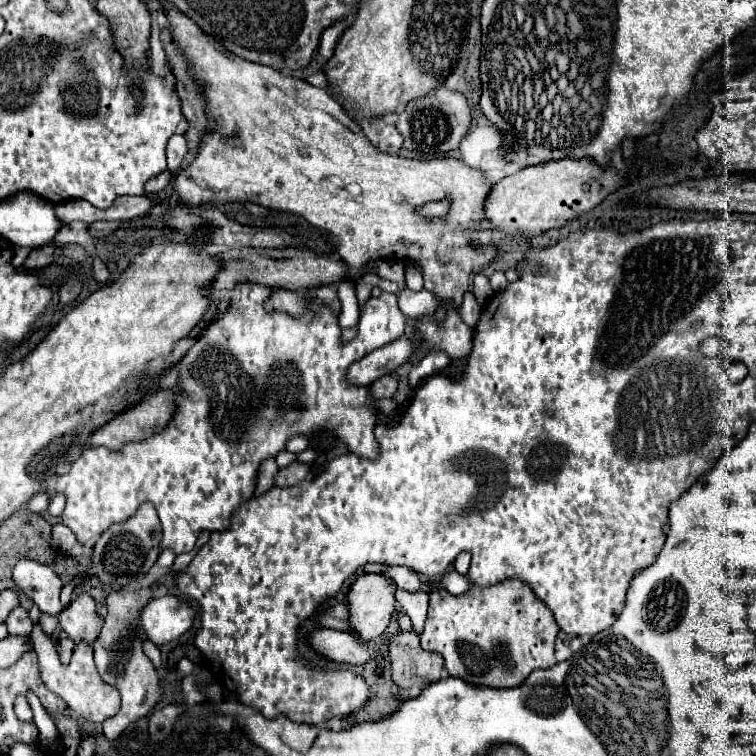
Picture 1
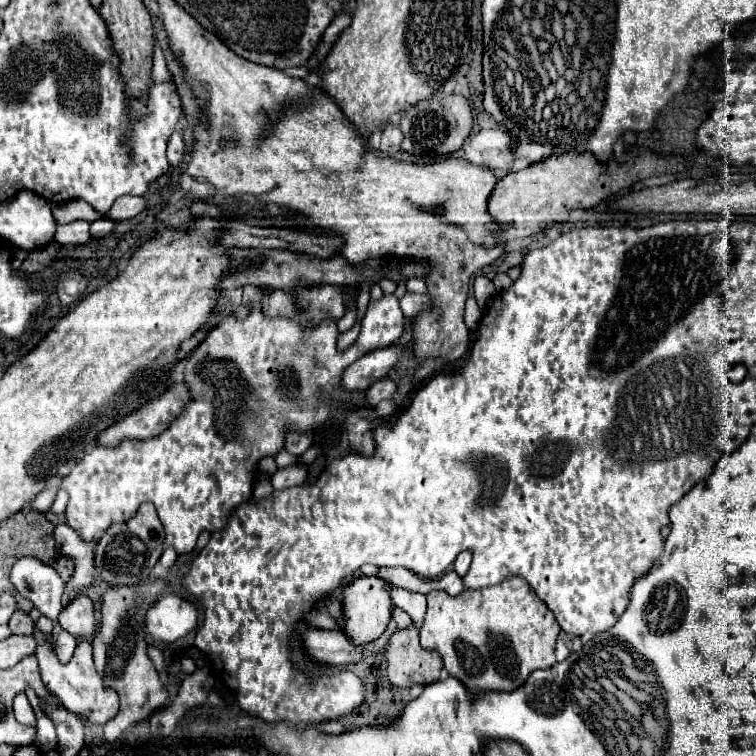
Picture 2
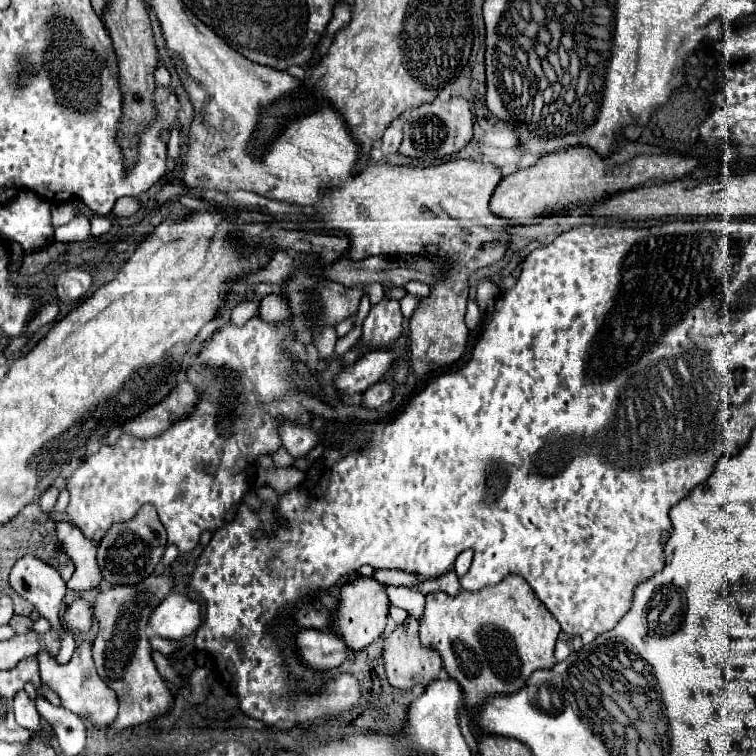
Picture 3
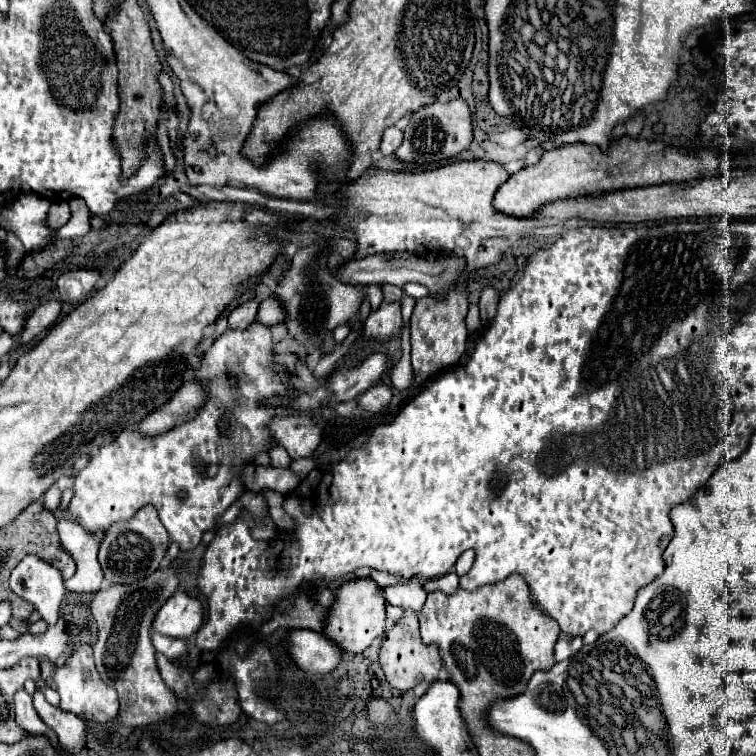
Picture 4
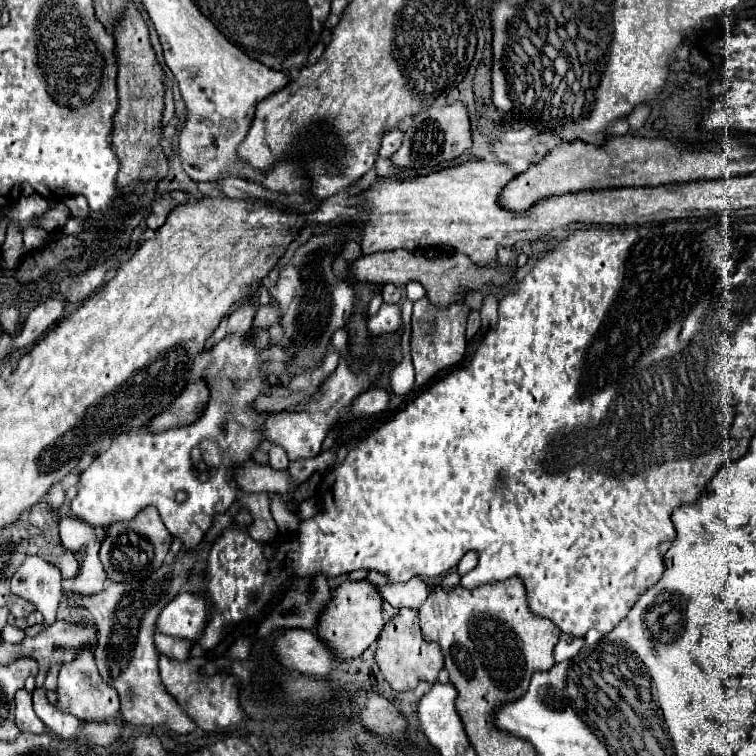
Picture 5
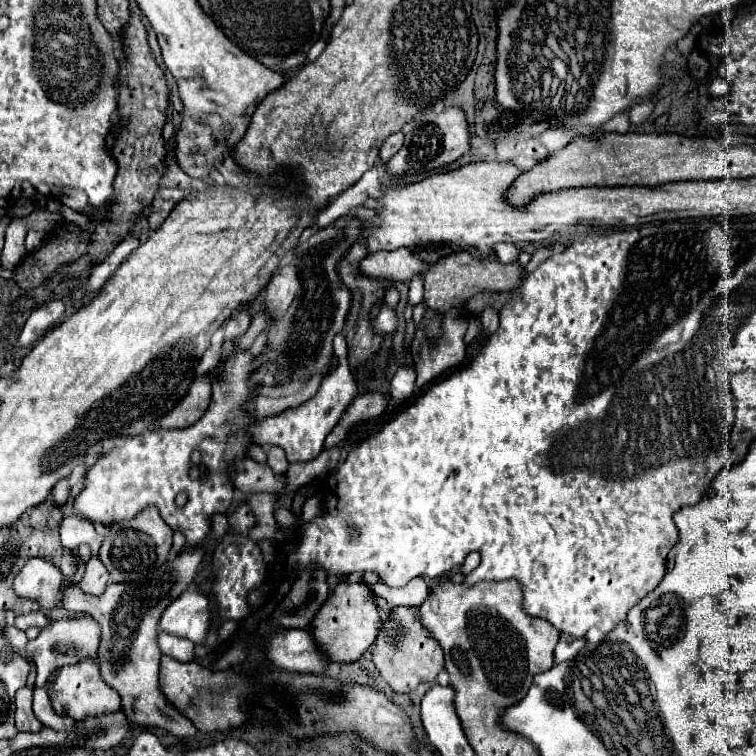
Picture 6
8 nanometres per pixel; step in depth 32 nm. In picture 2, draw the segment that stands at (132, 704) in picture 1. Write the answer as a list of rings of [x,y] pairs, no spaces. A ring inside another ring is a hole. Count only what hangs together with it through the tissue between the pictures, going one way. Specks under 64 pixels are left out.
[[[150,580],[138,588],[110,588],[102,596],[100,632],[96,638],[98,642],[106,642],[106,648],[94,648],[94,664],[102,680],[120,696],[120,712],[104,724],[104,738],[108,742],[114,742],[130,724],[148,718],[168,696],[152,660],[146,654],[146,632],[142,624],[146,608],[158,598],[162,588],[162,580]]]

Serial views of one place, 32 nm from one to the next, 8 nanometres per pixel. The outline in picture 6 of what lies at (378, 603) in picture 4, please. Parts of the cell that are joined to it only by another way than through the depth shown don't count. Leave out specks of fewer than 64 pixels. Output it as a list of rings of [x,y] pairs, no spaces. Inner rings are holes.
[[[340,582],[326,600],[326,604],[320,608],[318,616],[314,618],[312,636],[316,638],[318,646],[326,652],[326,656],[330,656],[332,662],[352,662],[358,660],[370,648],[370,644],[380,632],[380,626],[382,618],[372,588],[366,582]]]

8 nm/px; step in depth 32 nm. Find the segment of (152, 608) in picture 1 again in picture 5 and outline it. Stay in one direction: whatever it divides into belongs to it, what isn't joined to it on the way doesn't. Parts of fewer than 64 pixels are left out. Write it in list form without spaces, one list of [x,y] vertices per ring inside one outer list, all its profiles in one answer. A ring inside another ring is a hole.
[[[180,592],[174,600],[170,600],[158,620],[156,630],[176,638],[196,640],[206,626],[206,602],[200,596],[190,592]]]

